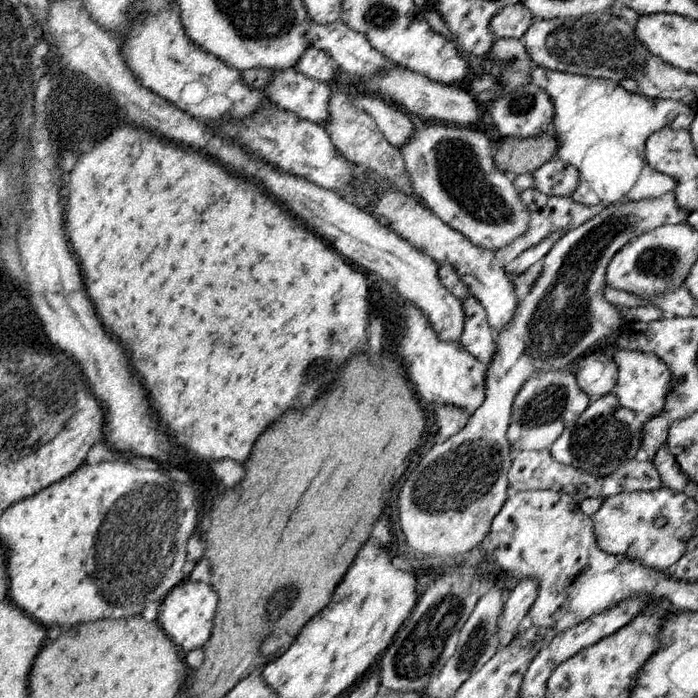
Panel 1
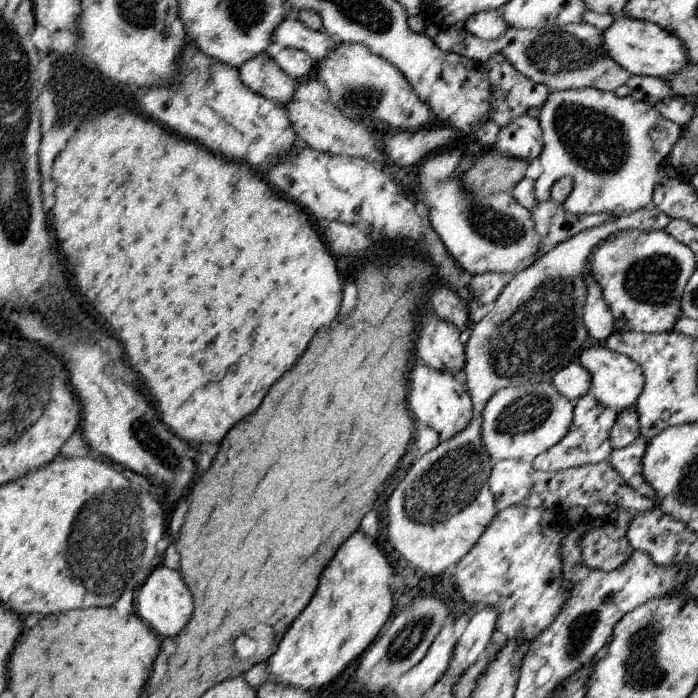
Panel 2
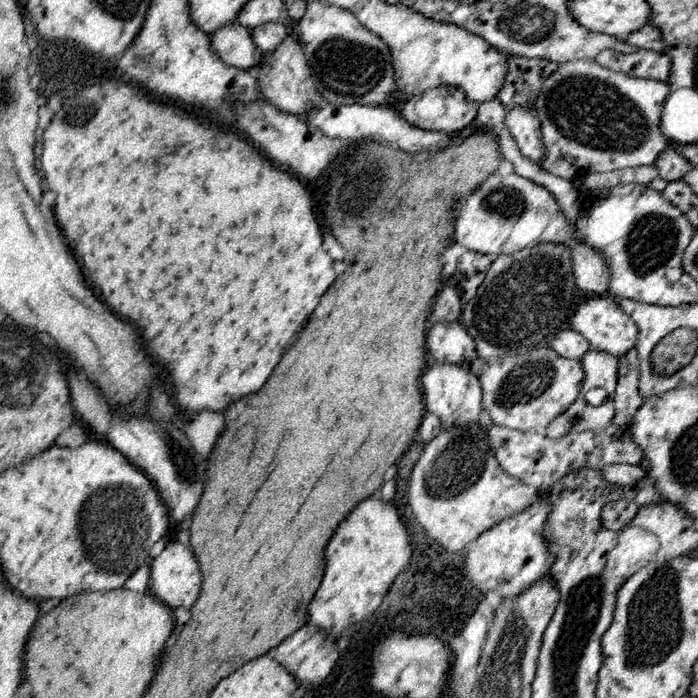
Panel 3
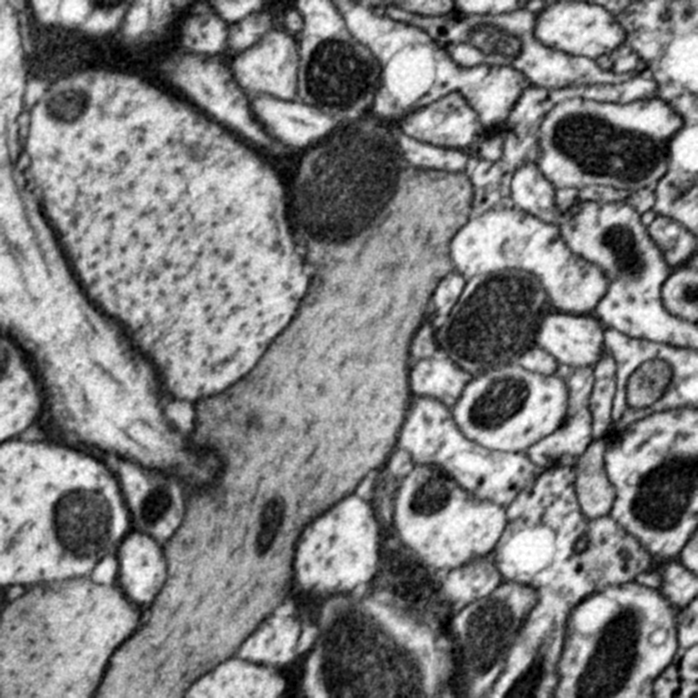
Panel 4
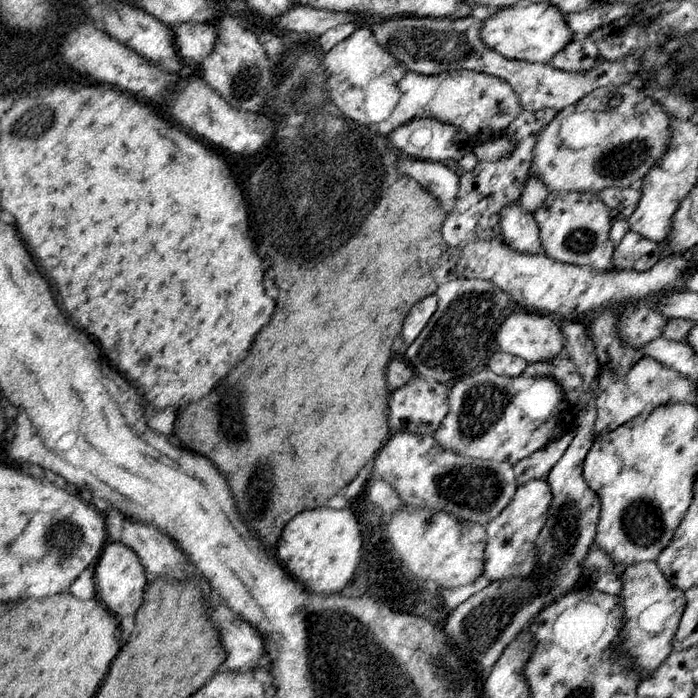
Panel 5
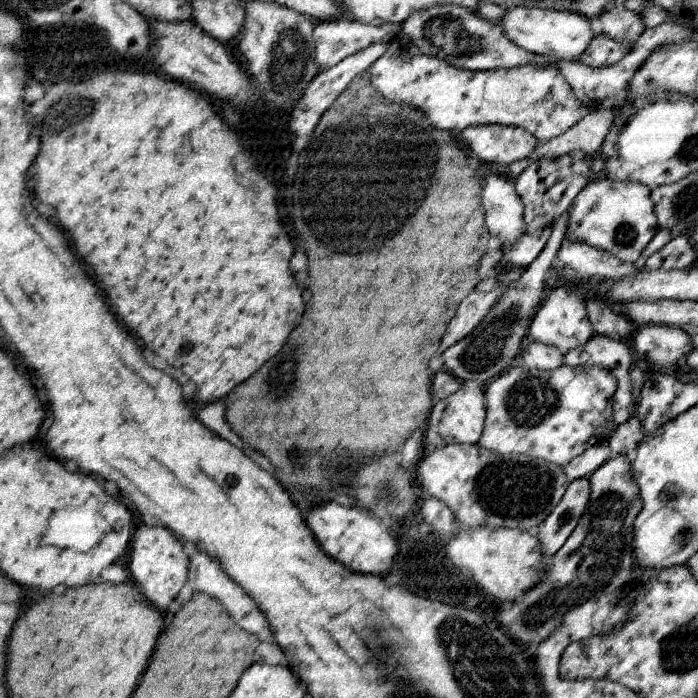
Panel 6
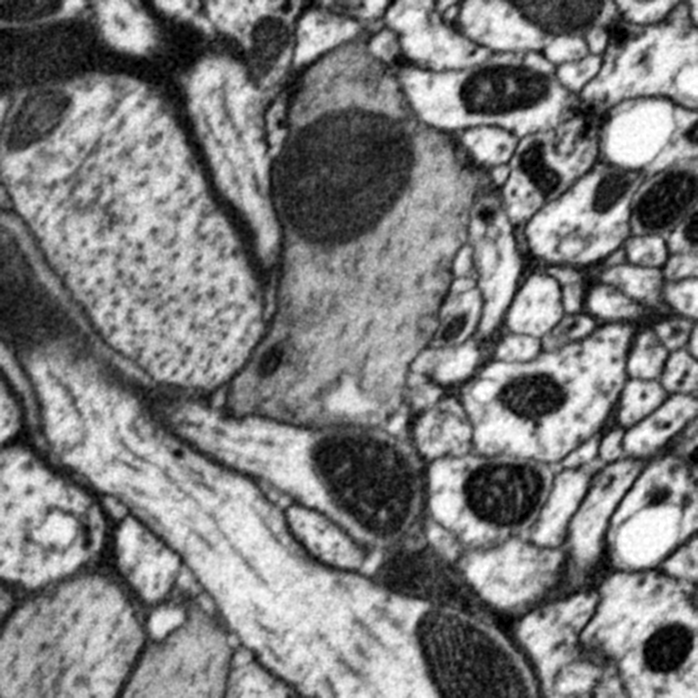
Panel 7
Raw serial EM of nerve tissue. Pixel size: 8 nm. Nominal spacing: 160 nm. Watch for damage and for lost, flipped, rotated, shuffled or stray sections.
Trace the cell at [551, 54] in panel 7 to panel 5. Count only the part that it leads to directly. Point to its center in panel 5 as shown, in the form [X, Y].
[581, 54]

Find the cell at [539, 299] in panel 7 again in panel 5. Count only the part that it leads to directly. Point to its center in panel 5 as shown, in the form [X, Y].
[537, 338]

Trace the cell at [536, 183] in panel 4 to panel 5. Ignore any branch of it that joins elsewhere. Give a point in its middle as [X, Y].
[520, 229]

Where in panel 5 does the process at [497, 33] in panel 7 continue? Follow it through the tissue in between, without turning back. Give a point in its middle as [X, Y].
[535, 33]

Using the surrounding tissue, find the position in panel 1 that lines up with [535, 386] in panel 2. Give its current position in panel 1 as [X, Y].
[551, 378]

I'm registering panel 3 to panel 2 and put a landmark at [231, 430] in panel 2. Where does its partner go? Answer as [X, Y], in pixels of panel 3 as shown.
[237, 412]

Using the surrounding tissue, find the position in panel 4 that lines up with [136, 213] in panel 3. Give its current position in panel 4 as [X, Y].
[122, 211]

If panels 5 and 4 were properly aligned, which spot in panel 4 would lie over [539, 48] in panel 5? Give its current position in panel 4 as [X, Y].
[571, 38]

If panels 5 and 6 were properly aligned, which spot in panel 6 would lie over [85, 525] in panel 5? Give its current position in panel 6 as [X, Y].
[125, 519]

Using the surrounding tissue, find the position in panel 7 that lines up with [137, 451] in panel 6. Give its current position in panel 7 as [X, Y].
[121, 457]

